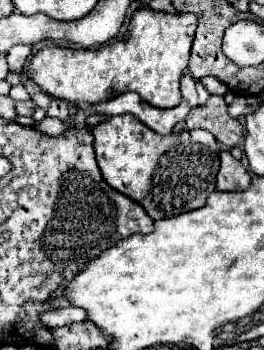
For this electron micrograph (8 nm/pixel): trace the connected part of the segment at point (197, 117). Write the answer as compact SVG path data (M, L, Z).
M212 95L204 105L194 107L184 119L182 129L206 129L226 149L236 147L244 133L240 121L228 115L226 101L220 95Z

